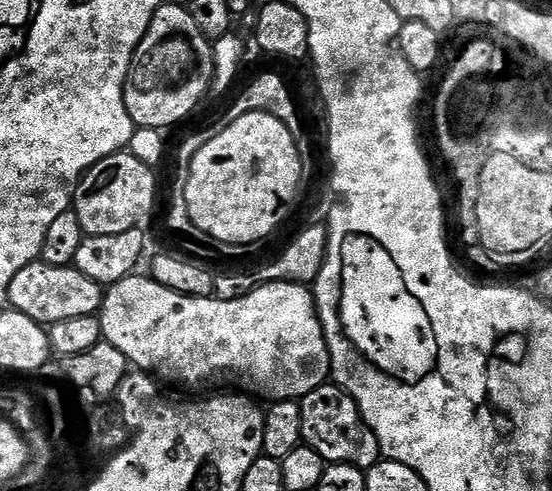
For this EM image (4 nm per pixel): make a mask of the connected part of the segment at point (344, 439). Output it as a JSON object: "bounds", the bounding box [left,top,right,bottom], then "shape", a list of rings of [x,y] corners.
{"bounds":[299,381,380,469],"shape":[[[328,381],[306,395],[299,403],[299,408],[303,443],[316,450],[327,463],[355,463],[366,469],[380,462],[379,442],[373,429],[369,429],[363,420],[355,398],[342,387]]]}

